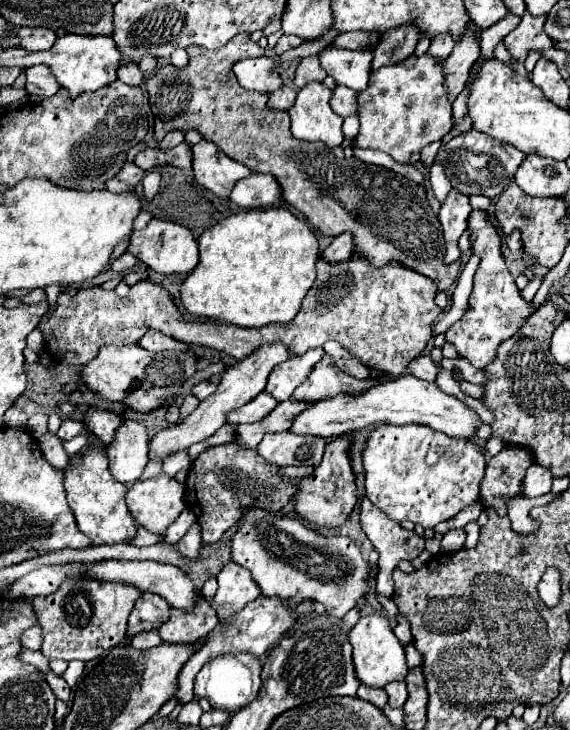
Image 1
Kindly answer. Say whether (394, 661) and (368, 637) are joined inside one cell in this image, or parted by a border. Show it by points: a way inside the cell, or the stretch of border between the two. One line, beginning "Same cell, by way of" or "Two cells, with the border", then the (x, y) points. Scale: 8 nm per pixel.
Same cell, by way of (390, 655), (382, 649)

